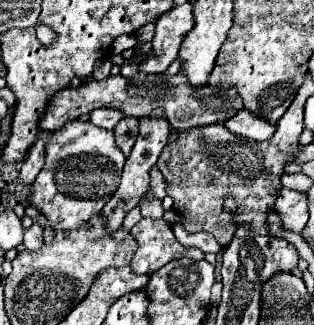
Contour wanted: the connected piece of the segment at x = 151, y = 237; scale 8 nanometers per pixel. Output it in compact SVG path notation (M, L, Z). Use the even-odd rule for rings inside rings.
M141 219L131 229L131 235L139 243L137 253L131 261L131 269L141 275L151 275L173 259L189 257L193 261L199 261L205 257L205 253L201 249L183 247L175 239L171 225L163 219ZM155 231L165 231L165 239L161 239L161 235Z

